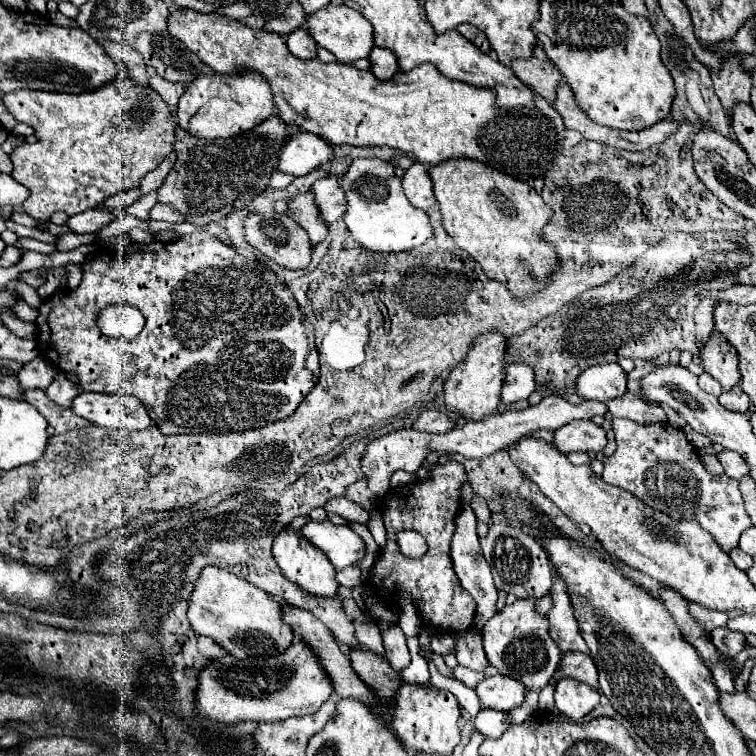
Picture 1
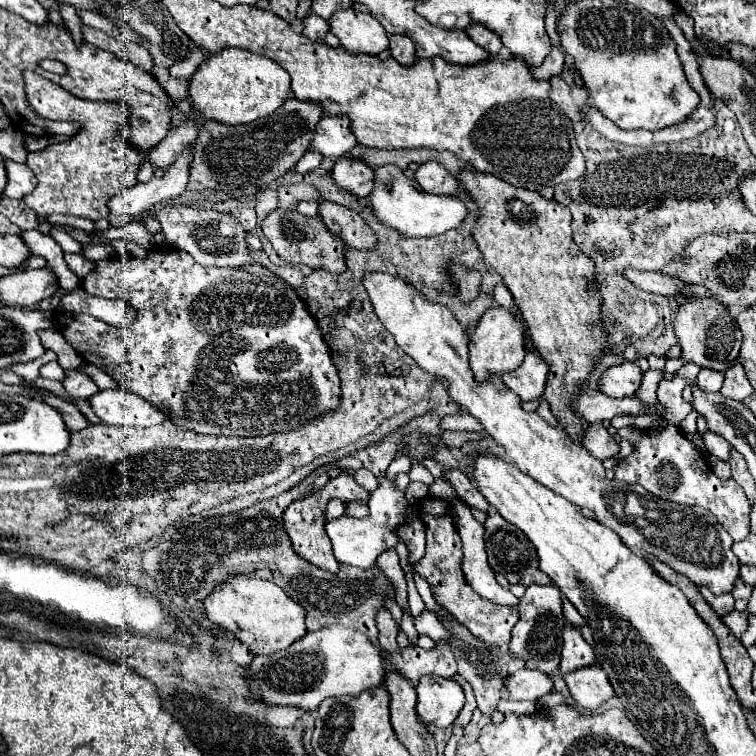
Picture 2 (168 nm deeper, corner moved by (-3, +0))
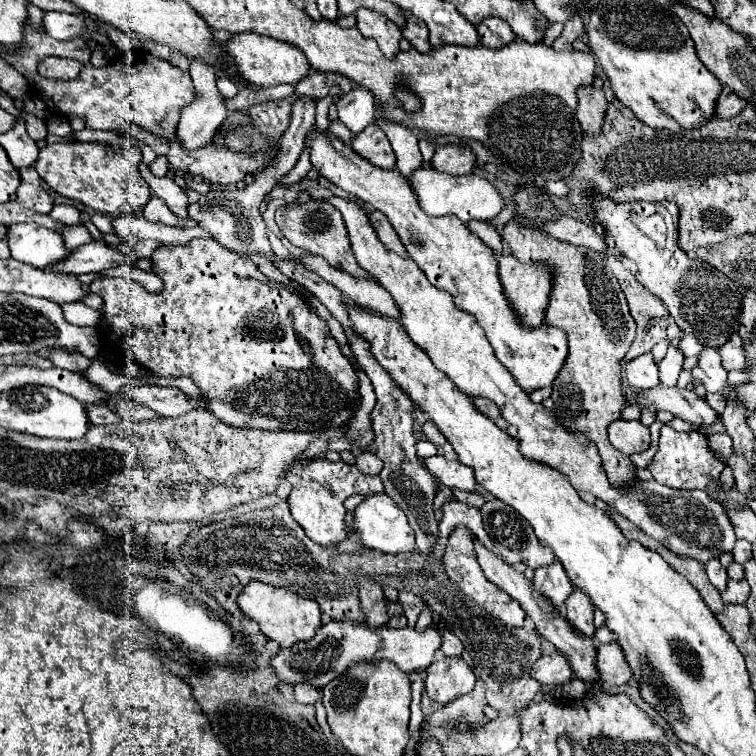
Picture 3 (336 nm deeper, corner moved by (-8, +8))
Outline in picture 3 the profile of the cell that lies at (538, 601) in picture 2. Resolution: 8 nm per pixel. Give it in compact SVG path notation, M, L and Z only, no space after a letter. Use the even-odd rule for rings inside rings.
M557 561L551 567L541 567L535 571L533 587L557 609L561 609L563 603L567 601L567 595L575 591L569 577L565 575L565 569Z

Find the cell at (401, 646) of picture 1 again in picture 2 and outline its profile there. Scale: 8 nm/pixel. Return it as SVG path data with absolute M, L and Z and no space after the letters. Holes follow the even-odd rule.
M386 607L378 609L376 613L376 627L378 627L378 643L384 651L394 653L398 649L396 643L396 635L398 635L398 627L390 615L390 611Z

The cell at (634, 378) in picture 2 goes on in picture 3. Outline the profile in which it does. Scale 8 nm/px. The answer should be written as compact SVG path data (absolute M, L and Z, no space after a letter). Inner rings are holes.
M645 353L645 355L629 361L625 367L625 379L633 389L657 387L659 375L657 375L657 365L653 361L653 355Z

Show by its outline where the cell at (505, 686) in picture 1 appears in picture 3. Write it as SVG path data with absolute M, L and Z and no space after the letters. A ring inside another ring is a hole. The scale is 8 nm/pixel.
M555 651L553 655L539 657L533 663L531 677L535 681L539 681L543 687L555 687L555 685L563 685L571 679L571 667L569 667L567 659L559 651Z

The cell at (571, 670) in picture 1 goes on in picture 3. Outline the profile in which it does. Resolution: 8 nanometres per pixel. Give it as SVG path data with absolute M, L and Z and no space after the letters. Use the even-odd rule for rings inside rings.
M579 591L571 593L571 597L565 601L567 621L571 623L571 627L575 627L575 631L583 631L583 635L593 635L595 633L593 609L595 607L589 601L589 597L579 593Z

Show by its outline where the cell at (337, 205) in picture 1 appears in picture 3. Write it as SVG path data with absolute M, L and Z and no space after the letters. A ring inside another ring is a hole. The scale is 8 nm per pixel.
M371 123L367 129L357 133L351 141L351 149L359 157L373 163L375 167L383 167L383 169L395 167L395 153L389 145L387 135L383 133L383 129L377 123Z

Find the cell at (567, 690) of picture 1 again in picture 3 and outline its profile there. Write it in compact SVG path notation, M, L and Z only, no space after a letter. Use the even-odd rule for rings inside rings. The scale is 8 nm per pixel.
M611 641L607 645L599 645L595 667L599 671L599 683L609 687L619 687L631 679L631 669L627 667L627 661L623 657L621 647L617 641Z

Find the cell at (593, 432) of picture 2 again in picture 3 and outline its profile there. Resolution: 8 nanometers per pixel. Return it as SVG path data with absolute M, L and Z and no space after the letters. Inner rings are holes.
M613 421L607 433L611 445L625 455L641 453L649 447L649 429L639 421Z

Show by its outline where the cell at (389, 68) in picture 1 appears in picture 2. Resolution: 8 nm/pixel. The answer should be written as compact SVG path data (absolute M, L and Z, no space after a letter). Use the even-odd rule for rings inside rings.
M390 35L390 51L402 65L412 65L416 61L416 45L408 35Z

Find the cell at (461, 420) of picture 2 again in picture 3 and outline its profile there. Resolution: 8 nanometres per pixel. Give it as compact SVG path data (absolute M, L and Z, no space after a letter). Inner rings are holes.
M477 397L477 399L473 399L473 403L475 403L475 407L479 409L479 413L483 413L483 415L489 415L489 419L497 419L499 417L499 411L497 411L497 407L495 407L495 403L493 401L487 401L487 399L481 399L481 397Z

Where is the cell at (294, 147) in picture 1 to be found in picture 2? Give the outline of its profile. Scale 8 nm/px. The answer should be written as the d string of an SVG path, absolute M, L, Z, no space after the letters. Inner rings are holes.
M324 115L318 121L310 149L318 149L324 157L342 157L354 147L356 137L350 129L348 115Z

